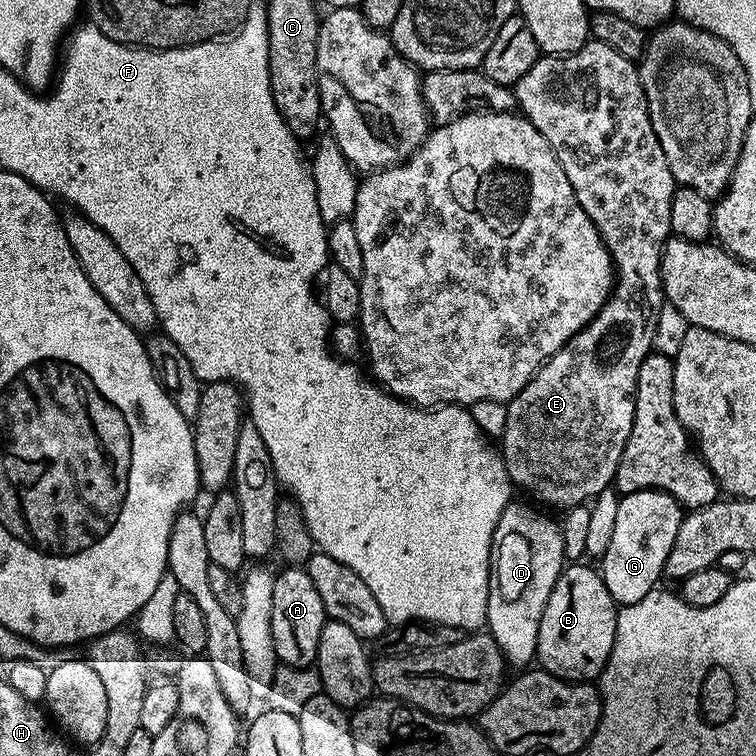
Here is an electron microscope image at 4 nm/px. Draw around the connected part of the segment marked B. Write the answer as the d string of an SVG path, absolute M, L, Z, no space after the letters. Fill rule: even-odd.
M572 562L561 571L560 577L550 590L550 598L546 602L546 610L542 614L542 622L538 630L536 656L539 667L543 671L559 676L562 680L573 682L592 682L603 673L608 665L608 659L616 637L616 614L618 605L612 599L610 590L606 590L603 575L592 568L587 568L584 562Z

